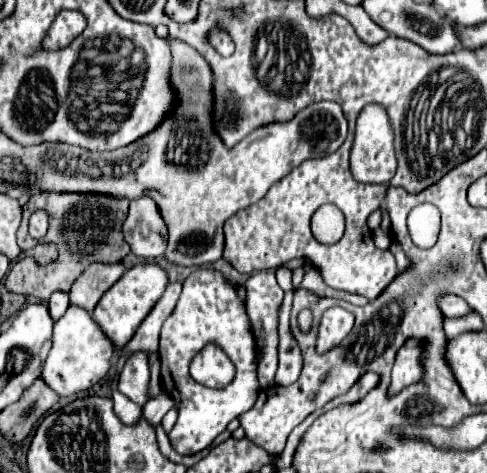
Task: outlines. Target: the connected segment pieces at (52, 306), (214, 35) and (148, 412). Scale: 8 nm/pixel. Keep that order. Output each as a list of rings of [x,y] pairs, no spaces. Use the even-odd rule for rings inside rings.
[[[54,292],[52,298],[48,300],[48,310],[50,310],[50,316],[52,320],[58,320],[68,308],[68,294],[64,292]]]
[[[212,30],[210,36],[212,38],[210,46],[220,54],[220,56],[230,56],[234,52],[234,42],[230,38],[230,34],[226,30]]]
[[[158,394],[156,398],[152,398],[146,406],[144,406],[144,418],[146,418],[146,422],[152,426],[152,428],[156,428],[160,422],[162,422],[162,418],[164,418],[164,414],[170,410],[174,406],[174,402],[172,402],[172,398],[168,396],[168,394]]]

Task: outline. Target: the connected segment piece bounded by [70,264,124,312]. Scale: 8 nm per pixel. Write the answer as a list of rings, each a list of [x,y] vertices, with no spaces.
[[[92,264],[72,286],[70,306],[80,306],[88,312],[94,310],[102,294],[124,274],[122,264]]]

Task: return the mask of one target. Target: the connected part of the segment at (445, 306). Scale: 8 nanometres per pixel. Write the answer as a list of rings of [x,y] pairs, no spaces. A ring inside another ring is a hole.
[[[448,294],[440,296],[438,306],[446,316],[464,316],[464,314],[470,312],[468,304],[460,296],[448,296]]]

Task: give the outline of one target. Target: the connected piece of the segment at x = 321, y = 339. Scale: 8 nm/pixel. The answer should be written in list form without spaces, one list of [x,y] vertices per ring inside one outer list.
[[[330,308],[322,315],[318,328],[318,352],[340,344],[352,330],[354,316],[344,308]]]

